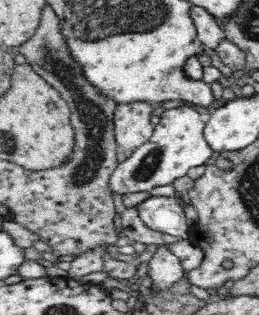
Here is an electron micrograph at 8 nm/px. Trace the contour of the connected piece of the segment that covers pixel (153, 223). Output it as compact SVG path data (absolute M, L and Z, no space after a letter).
M150 196L137 205L140 218L155 231L187 240L190 227L186 224L182 197Z

